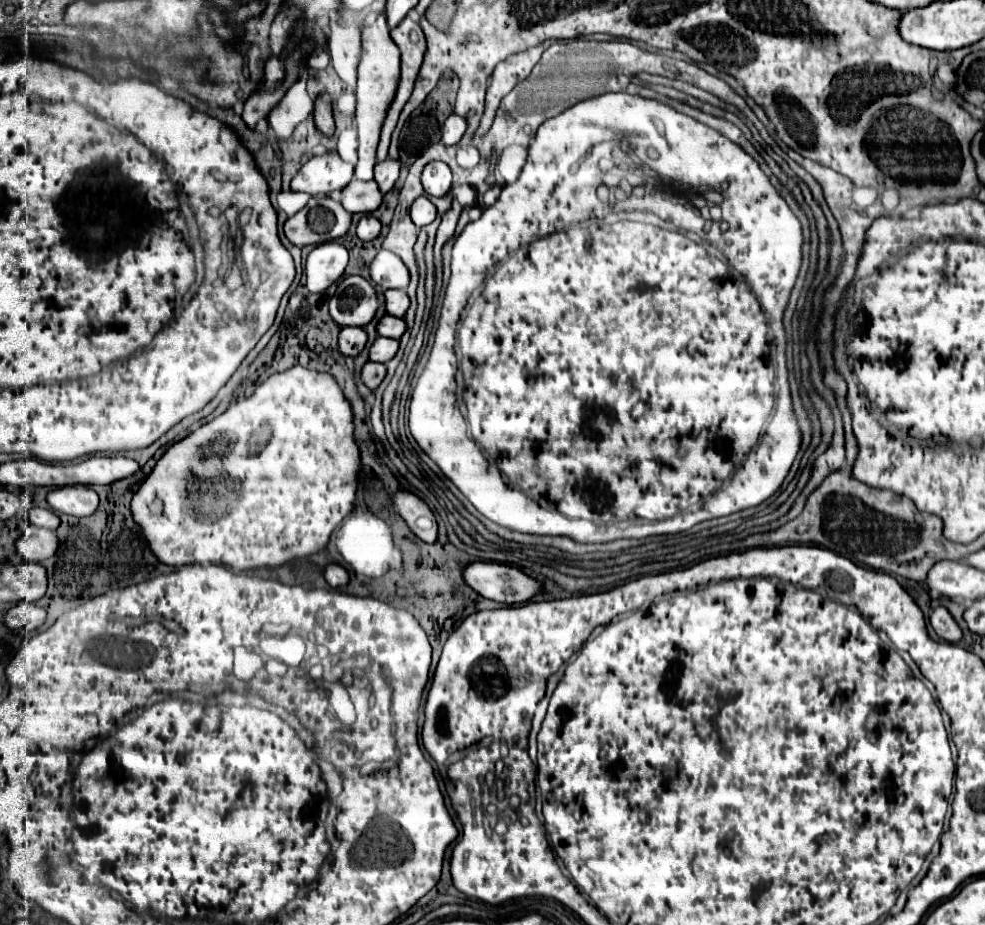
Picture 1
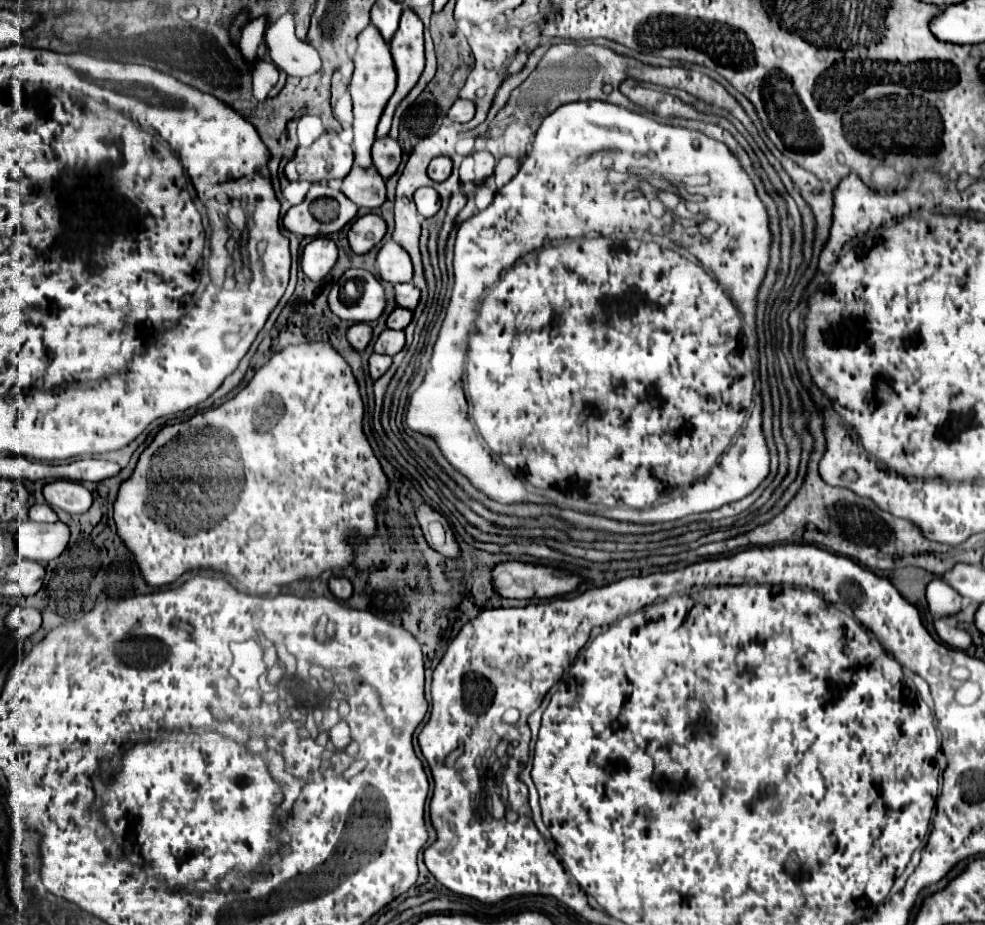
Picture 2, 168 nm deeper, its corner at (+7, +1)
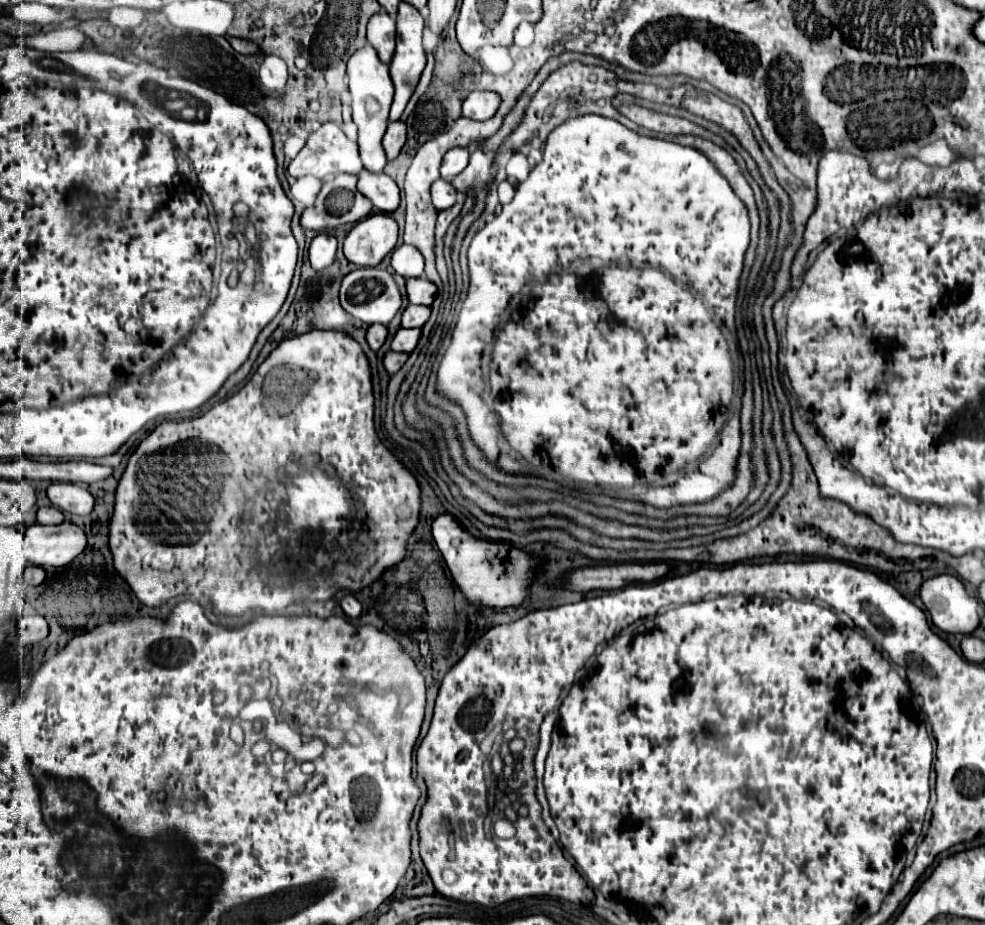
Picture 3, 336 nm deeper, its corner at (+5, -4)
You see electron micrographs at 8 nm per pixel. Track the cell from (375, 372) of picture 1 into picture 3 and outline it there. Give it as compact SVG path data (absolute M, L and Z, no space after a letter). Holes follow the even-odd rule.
M388 351L386 353L386 357L384 357L384 369L386 369L386 373L388 375L394 375L402 365L404 365L404 361L408 359L408 355L406 353L396 353L396 351Z

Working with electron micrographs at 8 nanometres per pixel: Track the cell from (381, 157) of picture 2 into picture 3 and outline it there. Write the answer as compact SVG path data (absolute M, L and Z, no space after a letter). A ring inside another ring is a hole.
M402 121L390 123L386 129L386 135L382 139L382 147L384 147L388 161L394 161L400 155L404 141L406 141L406 125Z

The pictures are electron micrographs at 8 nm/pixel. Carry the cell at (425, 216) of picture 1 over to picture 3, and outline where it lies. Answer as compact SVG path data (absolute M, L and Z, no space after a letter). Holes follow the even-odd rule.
M444 179L434 181L430 195L432 195L432 205L436 211L444 211L456 203L456 189Z

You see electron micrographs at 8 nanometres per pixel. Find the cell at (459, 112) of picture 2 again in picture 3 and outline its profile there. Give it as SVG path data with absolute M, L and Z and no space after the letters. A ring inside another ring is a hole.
M472 91L462 105L462 117L486 121L496 113L496 109L498 109L498 95L490 91Z

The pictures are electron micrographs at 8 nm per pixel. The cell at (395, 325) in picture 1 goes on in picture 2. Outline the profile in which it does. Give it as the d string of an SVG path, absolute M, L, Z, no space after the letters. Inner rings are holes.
M396 308L390 316L388 316L388 328L394 328L394 330L404 330L412 320L412 310L408 308Z

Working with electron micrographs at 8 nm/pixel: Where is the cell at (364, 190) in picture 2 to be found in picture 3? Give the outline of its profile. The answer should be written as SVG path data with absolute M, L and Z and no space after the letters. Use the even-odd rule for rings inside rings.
M362 169L358 175L358 193L366 195L374 209L384 213L392 213L400 203L398 185L386 173L370 173Z

